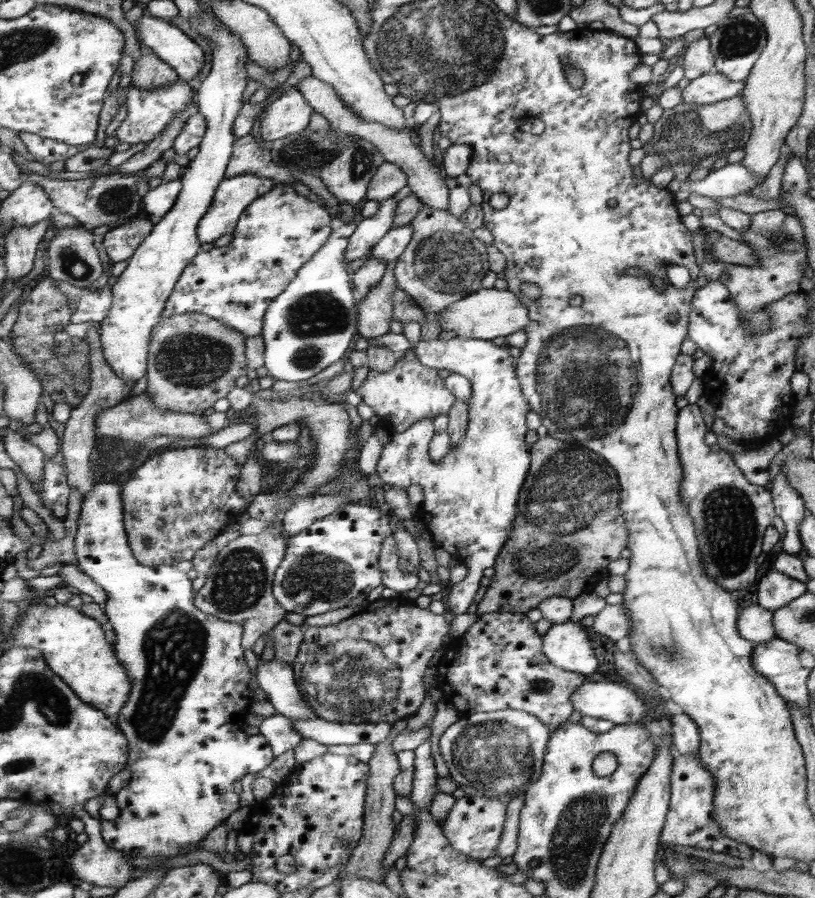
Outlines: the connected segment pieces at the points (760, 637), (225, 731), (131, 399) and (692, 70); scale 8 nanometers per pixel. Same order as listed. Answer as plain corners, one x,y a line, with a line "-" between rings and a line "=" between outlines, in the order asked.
760,604
748,605
742,607
737,626
740,633
756,645
770,642
776,637
772,617
773,611
764,610
=
97,481
96,486
82,501
80,516
76,519
77,531
74,539
74,550
78,557
80,570
107,592
104,612
108,617
109,627
115,632
114,648
117,650
117,658
120,660
121,666
128,672
129,679
132,680
133,684
129,701
126,702
121,713
115,717
117,726
121,728
126,739
129,740
129,760
126,769
130,769
130,772
132,772
131,779
114,796
118,803
120,814
113,820
102,821
101,835
112,848
121,850
124,855
146,856
146,858
162,856
167,858
167,856
176,856
182,846
196,848
200,841
208,836
211,830
224,823
224,820
234,810
238,810
240,808
238,806
238,794
232,790
232,784
238,778
246,776
246,774
258,775
261,770
264,770
275,759
275,754
268,746
268,742
266,742
264,737
260,734
250,736
244,730
247,716
250,714
250,706
254,703
268,700
262,690
255,691
250,687
251,675
244,656
244,627
234,622
222,621
221,618
213,614
206,614
205,611
200,610
197,606
192,606
192,596
194,596
192,582
190,582
190,578
184,572
180,572
176,565
144,566
140,564
133,555
127,541
127,534
124,528
124,514
120,486
116,481
=
148,391
129,396
120,404
98,412
95,417
95,430
98,435
106,439
132,442
147,441
155,436
184,436
189,439
204,438
213,434
205,415
161,411
=
707,36
686,45
679,61
685,67
685,77
688,80
717,71
716,55

